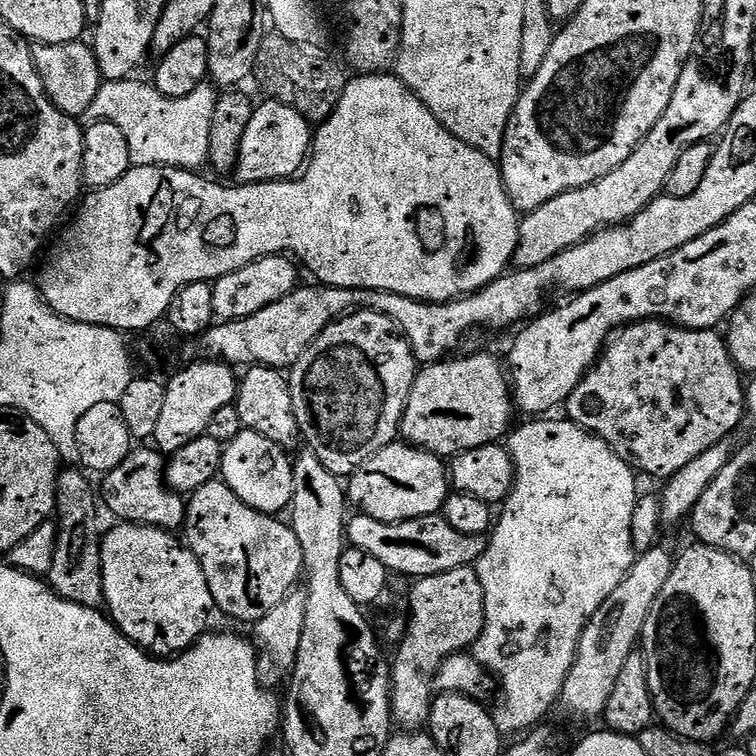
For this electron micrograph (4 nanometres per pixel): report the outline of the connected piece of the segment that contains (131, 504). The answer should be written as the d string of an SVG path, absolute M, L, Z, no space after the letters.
M140 446L132 450L116 469L110 469L106 473L103 480L103 507L105 504L117 516L117 521L125 524L145 524L148 528L183 529L185 497L168 487L166 460L155 447Z

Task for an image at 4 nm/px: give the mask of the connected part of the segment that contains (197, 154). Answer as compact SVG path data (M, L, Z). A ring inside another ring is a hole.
M137 78L127 80L105 81L99 88L94 102L83 115L85 121L109 121L116 125L125 135L130 146L133 167L142 165L162 165L171 168L199 169L207 163L210 144L210 124L213 121L214 106L220 95L216 86L209 81L200 83L191 94L184 98L170 99L158 91L151 83L142 84Z

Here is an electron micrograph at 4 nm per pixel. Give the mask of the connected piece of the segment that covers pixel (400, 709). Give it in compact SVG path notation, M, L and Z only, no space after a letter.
M475 567L446 570L446 574L430 574L415 581L408 596L408 616L404 639L395 649L396 660L391 661L392 670L392 718L401 729L420 730L430 718L436 675L446 658L456 652L471 649L484 629L484 591Z

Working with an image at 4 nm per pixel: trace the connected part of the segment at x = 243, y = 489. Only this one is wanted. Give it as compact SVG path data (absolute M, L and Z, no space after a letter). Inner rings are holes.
M247 430L237 434L223 449L220 470L224 483L230 486L230 490L234 494L238 494L238 498L246 506L254 510L269 514L280 514L283 508L285 511L292 503L292 460L289 453L274 442L270 442L270 438L262 438L262 434Z

